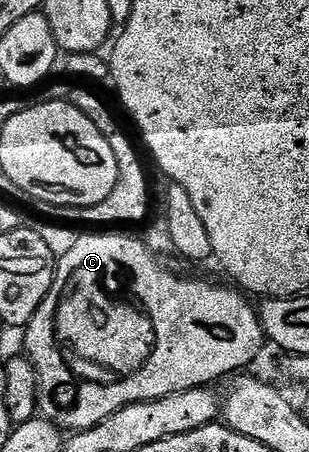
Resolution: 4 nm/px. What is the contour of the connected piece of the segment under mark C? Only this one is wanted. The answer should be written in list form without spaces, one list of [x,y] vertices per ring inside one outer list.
[[[88,231],[85,235],[77,236],[74,247],[66,251],[56,262],[56,274],[54,283],[42,299],[38,311],[34,311],[34,319],[23,330],[24,349],[29,361],[32,362],[36,372],[36,407],[39,416],[43,420],[51,421],[52,424],[60,426],[64,431],[79,431],[89,429],[106,415],[114,415],[122,407],[130,403],[142,403],[143,401],[153,401],[162,399],[166,395],[174,395],[182,391],[191,389],[203,389],[211,386],[212,381],[219,377],[227,378],[229,375],[239,374],[256,356],[260,353],[260,348],[266,345],[266,336],[263,327],[260,325],[260,315],[257,306],[251,305],[249,298],[245,296],[239,288],[231,287],[227,289],[224,285],[215,285],[212,281],[198,281],[194,277],[179,277],[176,273],[171,273],[154,254],[148,250],[148,245],[144,241],[139,241],[136,237],[131,237],[128,231]]]

